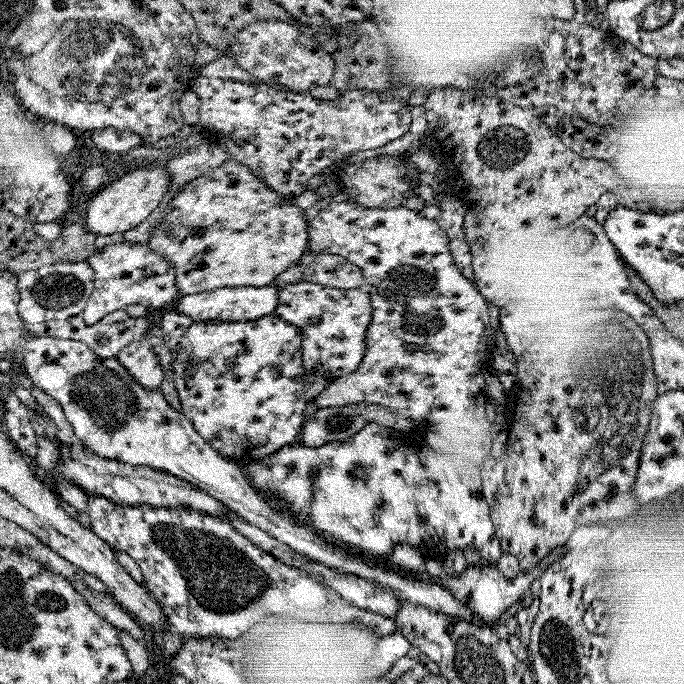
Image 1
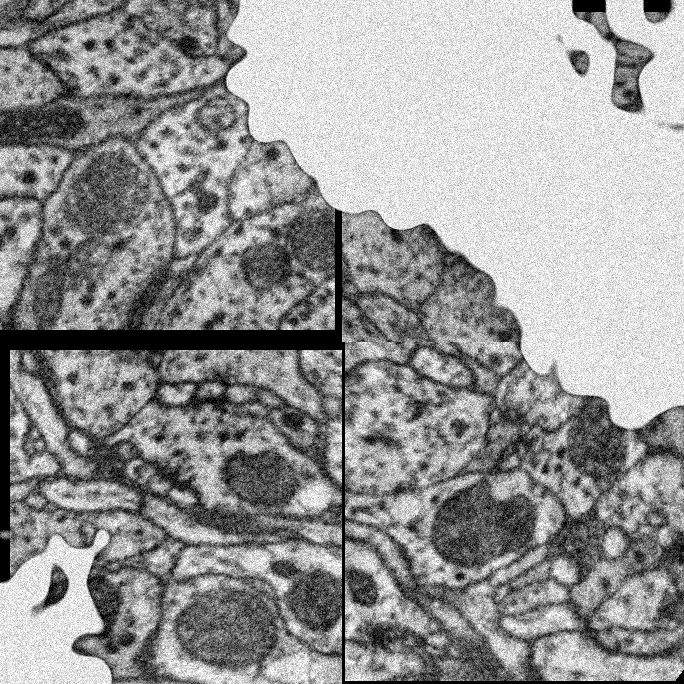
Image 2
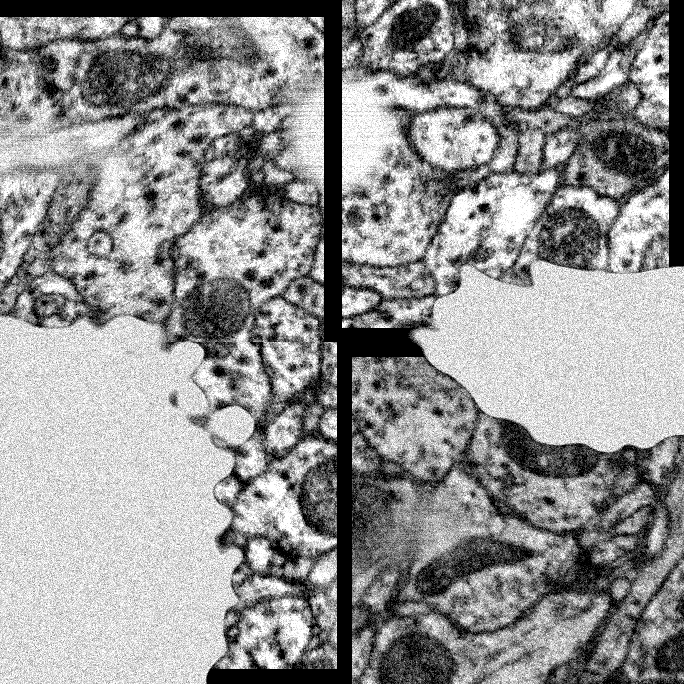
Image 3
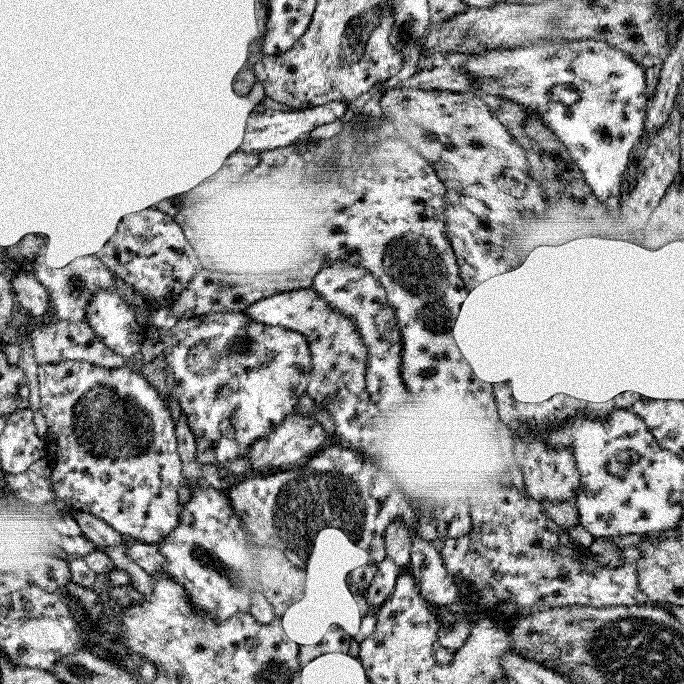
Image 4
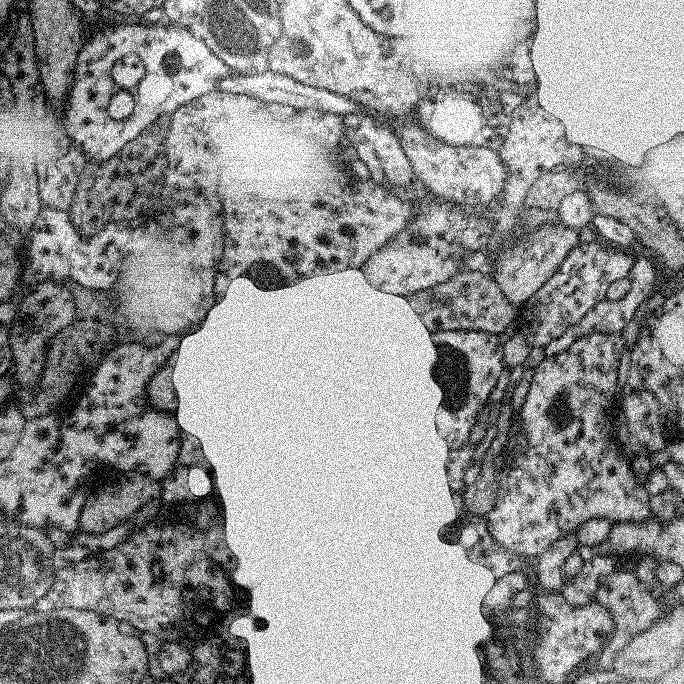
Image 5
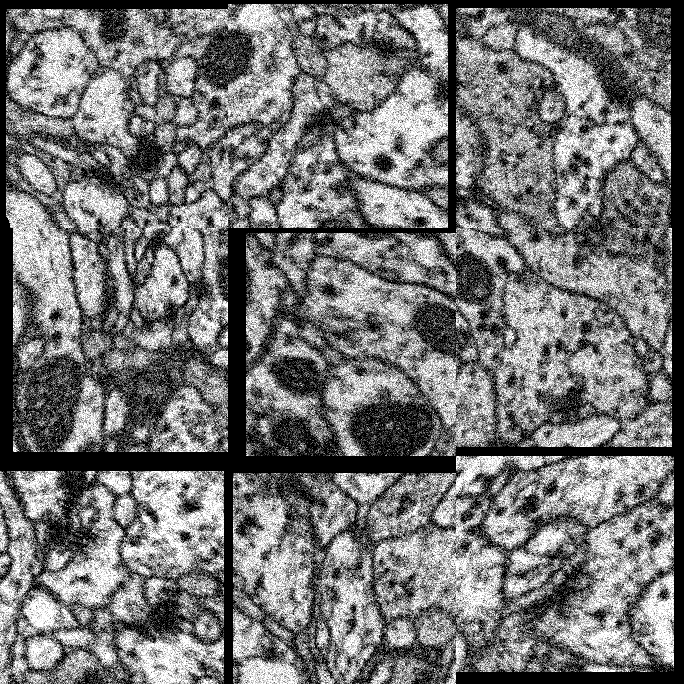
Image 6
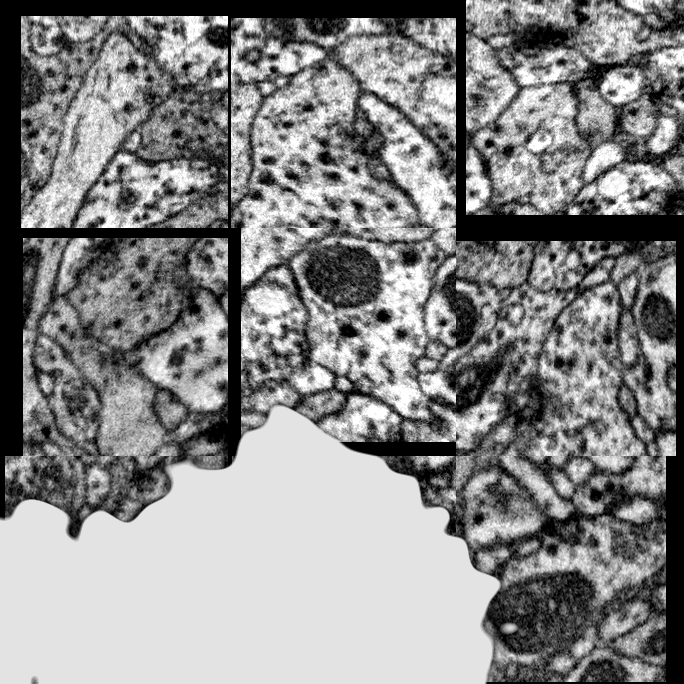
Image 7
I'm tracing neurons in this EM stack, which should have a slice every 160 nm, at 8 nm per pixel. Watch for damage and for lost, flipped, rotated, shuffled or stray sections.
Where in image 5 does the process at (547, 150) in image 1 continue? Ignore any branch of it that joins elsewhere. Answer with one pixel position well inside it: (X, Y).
(199, 137)

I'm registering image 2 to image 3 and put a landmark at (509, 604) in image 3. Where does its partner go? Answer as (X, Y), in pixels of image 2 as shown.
(335, 634)

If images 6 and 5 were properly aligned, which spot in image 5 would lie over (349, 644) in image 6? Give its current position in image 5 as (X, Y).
(603, 264)

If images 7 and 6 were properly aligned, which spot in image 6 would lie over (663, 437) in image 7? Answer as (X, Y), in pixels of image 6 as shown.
(158, 593)

